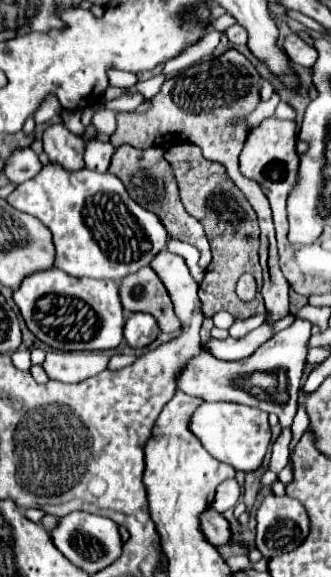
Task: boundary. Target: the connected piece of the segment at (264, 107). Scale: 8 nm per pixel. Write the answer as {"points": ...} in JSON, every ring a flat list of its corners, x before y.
{"points":[[273,94,267,102,263,102,263,104,259,104,247,118,245,118,245,122,247,122,247,126,249,126,249,130,251,128,255,128,261,120,265,120,265,118,269,118,269,116,273,116,273,112,275,112,275,106,279,104,279,96,277,94]]}

